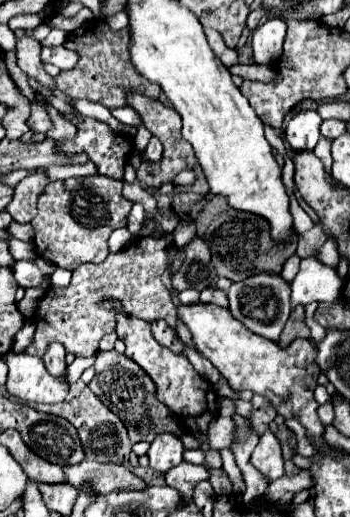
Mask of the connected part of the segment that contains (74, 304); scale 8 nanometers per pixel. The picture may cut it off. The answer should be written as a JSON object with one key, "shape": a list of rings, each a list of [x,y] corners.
{"shape":[[[161,233],[157,237],[139,237],[127,249],[119,253],[111,253],[105,263],[93,265],[85,263],[73,271],[73,279],[67,287],[51,285],[39,307],[37,307],[37,329],[33,343],[25,349],[29,355],[41,357],[51,341],[59,341],[65,345],[69,353],[75,357],[91,357],[99,351],[99,341],[103,335],[115,331],[115,313],[111,309],[103,309],[101,301],[119,301],[123,311],[131,317],[139,317],[143,321],[167,321],[169,327],[175,329],[177,307],[171,301],[169,293],[157,289],[157,275],[161,277],[165,269],[179,271],[185,261],[183,249],[177,249],[177,255],[169,259],[171,249],[175,247],[173,233]]]}

